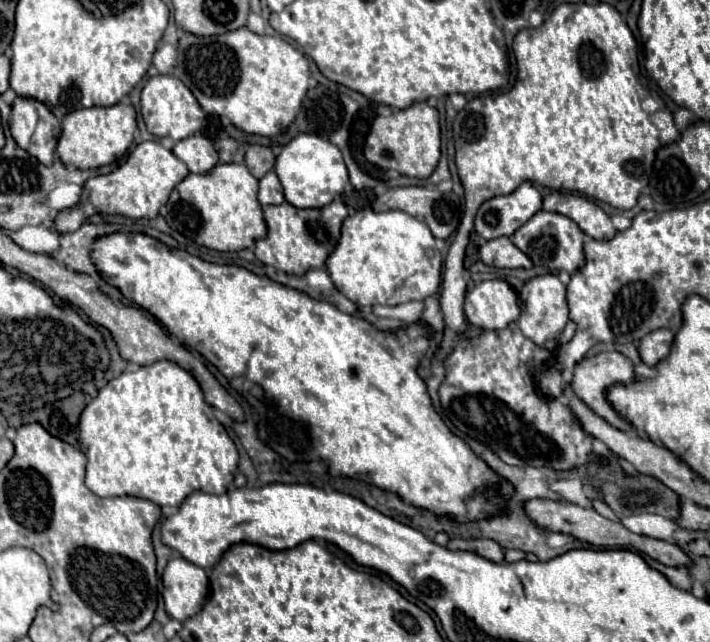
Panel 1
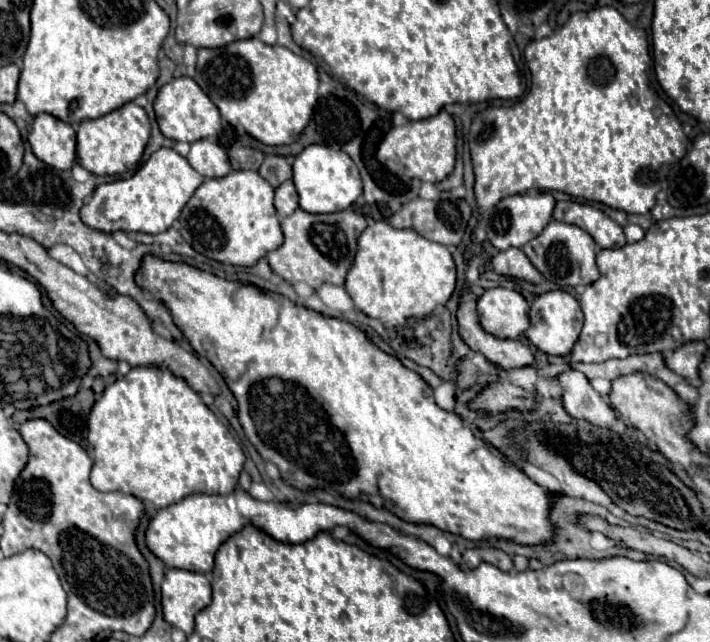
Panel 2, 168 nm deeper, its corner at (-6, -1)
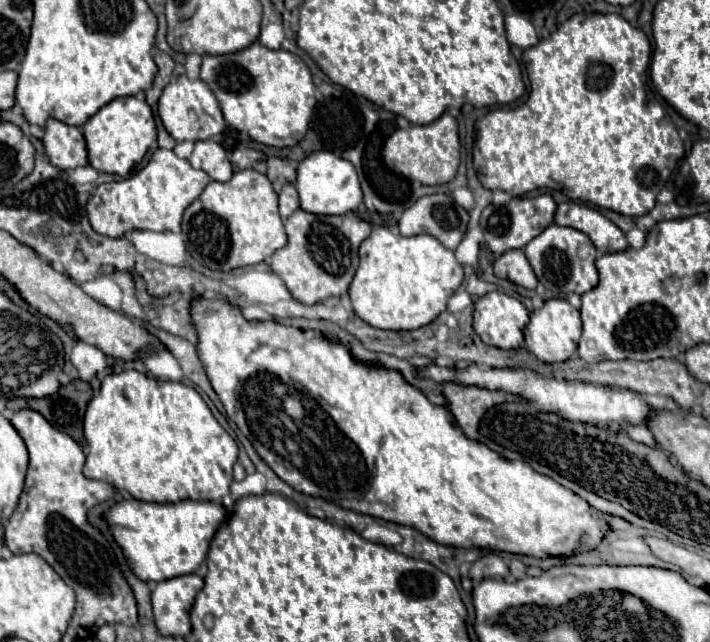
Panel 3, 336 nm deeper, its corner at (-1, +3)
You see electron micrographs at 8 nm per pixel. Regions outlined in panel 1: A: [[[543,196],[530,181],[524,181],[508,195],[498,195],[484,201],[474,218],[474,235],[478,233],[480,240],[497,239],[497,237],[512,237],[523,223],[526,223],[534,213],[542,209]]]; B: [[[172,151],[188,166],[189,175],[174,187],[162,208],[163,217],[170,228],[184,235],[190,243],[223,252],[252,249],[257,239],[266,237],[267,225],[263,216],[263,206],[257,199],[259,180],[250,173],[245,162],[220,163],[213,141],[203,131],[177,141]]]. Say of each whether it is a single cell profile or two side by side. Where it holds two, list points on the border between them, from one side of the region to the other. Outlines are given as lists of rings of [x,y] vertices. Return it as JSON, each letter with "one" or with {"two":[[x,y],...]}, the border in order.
{"A":"one","B":{"two":[[218,161],[206,172],[189,173]]}}

